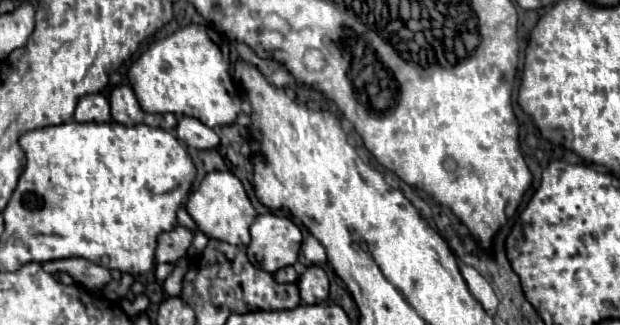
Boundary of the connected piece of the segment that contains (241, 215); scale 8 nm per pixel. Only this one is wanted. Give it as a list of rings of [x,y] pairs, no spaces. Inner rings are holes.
[[[210,172],[202,178],[200,186],[196,192],[190,194],[188,198],[188,212],[196,220],[198,230],[202,230],[208,238],[224,240],[230,244],[250,244],[250,224],[256,218],[256,210],[242,186],[242,182],[232,174],[232,172]]]

